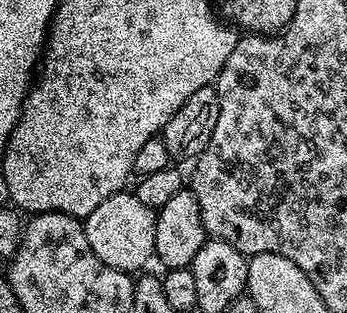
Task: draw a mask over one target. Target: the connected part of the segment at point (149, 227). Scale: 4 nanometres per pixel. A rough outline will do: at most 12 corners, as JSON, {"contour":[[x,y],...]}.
{"contour":[[120,191],[83,230],[101,263],[134,274],[155,257],[155,213]]}

